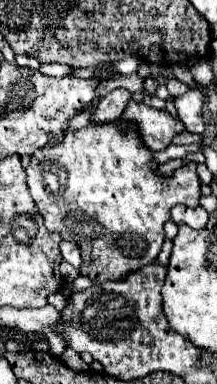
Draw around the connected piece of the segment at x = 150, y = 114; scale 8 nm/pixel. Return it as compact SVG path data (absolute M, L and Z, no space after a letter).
M130 101L120 123L130 123L134 121L140 135L146 139L146 147L152 151L164 151L174 139L176 133L184 129L184 123L176 117L172 117L164 109L154 109L146 103L136 103Z

